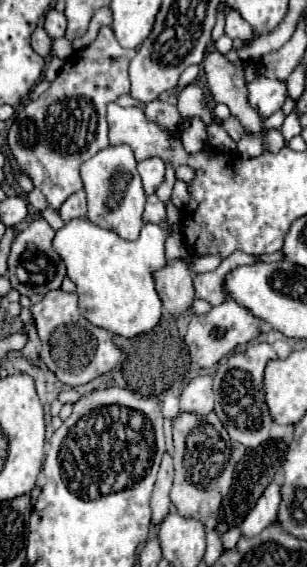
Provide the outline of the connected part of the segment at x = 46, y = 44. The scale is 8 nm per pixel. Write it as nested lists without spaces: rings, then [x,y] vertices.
[[[38,27],[32,33],[32,49],[38,55],[42,55],[42,57],[50,57],[50,53],[52,53],[52,39],[50,39],[50,35],[46,35],[44,27]]]

